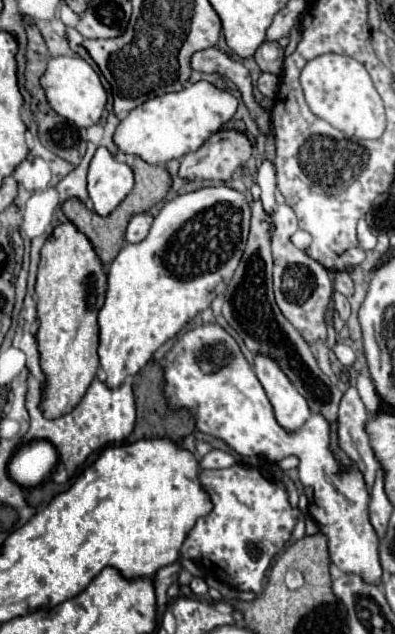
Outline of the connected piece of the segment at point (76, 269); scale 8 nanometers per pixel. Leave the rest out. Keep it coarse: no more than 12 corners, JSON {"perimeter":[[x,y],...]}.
{"perimeter":[[58,223],[40,251],[42,409],[78,405],[100,367],[84,289],[104,283],[90,239]]}

